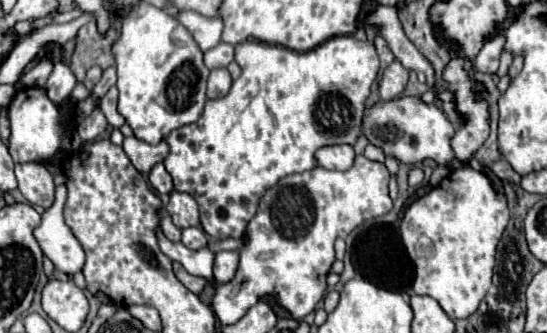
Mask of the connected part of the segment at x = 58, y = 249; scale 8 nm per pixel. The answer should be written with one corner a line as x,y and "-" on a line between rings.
56,174
54,182
58,184
56,200
54,200
52,208
48,208
42,214
42,222
34,230
34,236
40,244
40,248
44,250
44,254
54,262
54,266
72,278
76,272
80,272
84,268
86,258
84,258
84,250
82,250
80,242
70,232
70,228
66,226
64,216
62,216
62,208
66,202
66,176

